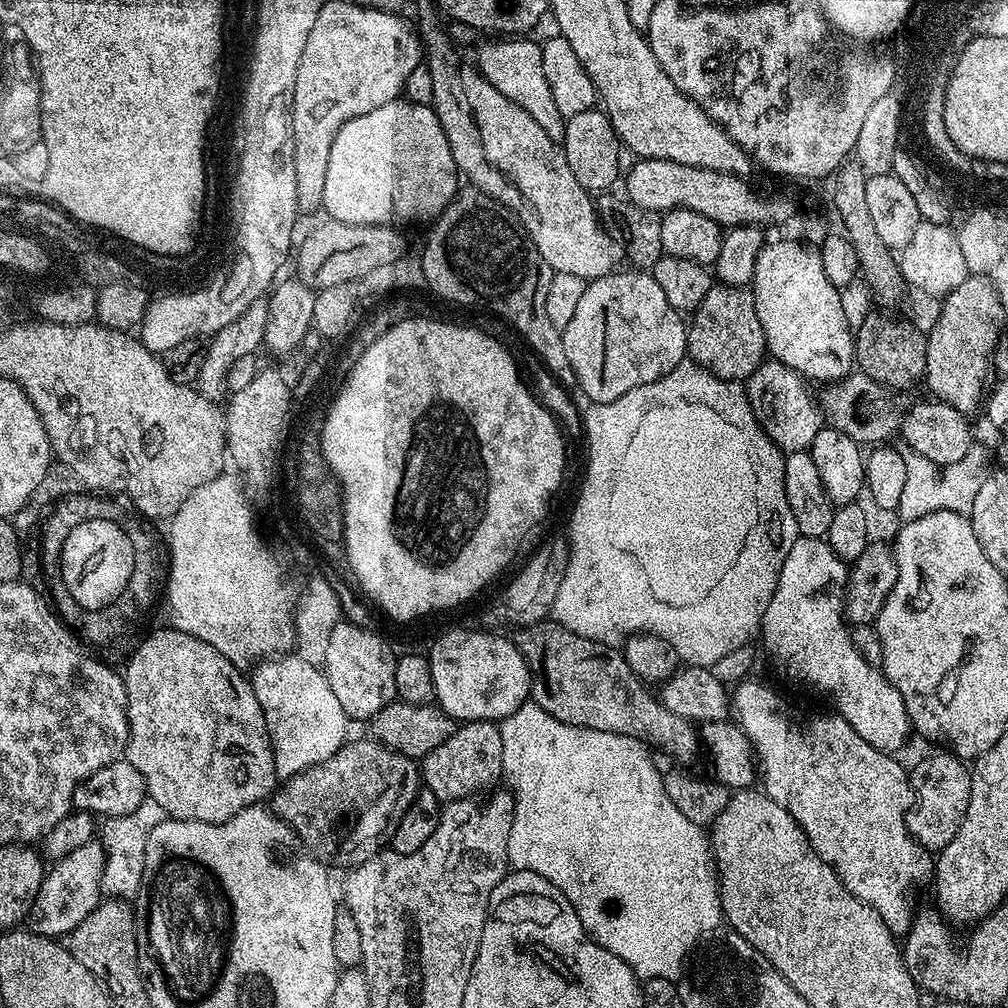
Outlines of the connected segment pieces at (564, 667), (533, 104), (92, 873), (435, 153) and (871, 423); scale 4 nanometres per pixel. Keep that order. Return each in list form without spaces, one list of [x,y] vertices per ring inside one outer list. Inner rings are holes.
[[[555,622],[532,624],[515,635],[516,649],[524,655],[532,673],[531,703],[546,710],[546,714],[590,730],[617,732],[645,742],[653,740],[680,766],[688,766],[699,752],[701,755],[702,740],[697,729],[692,729],[693,721],[666,710],[653,693],[651,696],[644,681],[630,670],[619,647],[582,638]]]
[[[492,38],[489,44],[484,44],[476,52],[475,67],[481,76],[485,76],[498,90],[498,94],[506,94],[510,102],[522,106],[546,134],[557,142],[564,138],[564,121],[562,114],[558,114],[558,105],[554,103],[554,98],[550,94],[550,86],[546,83],[546,73],[542,70],[542,50],[537,41],[532,38]]]
[[[92,839],[86,846],[66,854],[66,858],[55,861],[45,871],[44,881],[34,898],[32,907],[26,917],[26,924],[31,931],[40,936],[64,938],[71,934],[101,903],[102,870],[104,869],[104,845],[99,839]]]
[[[401,98],[346,122],[342,130],[338,130],[338,138],[334,138],[334,146],[330,146],[322,208],[331,219],[351,224],[404,226],[407,220],[431,221],[452,203],[458,191],[456,180],[458,169],[436,109]]]
[[[853,370],[839,382],[832,382],[827,385],[828,388],[824,393],[819,393],[818,403],[823,411],[824,419],[831,427],[842,430],[842,434],[846,434],[850,438],[854,438],[854,442],[861,446],[880,446],[893,435],[894,437],[900,431],[900,422],[902,419],[901,409],[896,409],[896,404],[891,400],[888,389],[879,385],[878,382],[872,381],[866,374],[859,370]]]

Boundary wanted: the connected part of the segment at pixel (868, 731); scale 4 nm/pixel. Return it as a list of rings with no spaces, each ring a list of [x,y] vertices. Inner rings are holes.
[[[797,536],[794,546],[790,546],[790,554],[786,554],[786,562],[782,562],[778,586],[774,590],[774,598],[770,598],[770,606],[766,606],[766,614],[760,623],[759,635],[760,638],[763,638],[764,646],[780,673],[796,682],[802,682],[804,685],[818,692],[828,694],[832,698],[832,702],[835,706],[835,708],[833,708],[835,713],[842,716],[846,722],[849,722],[850,726],[853,726],[860,738],[865,739],[866,742],[870,743],[870,746],[874,746],[874,748],[878,749],[880,752],[894,754],[905,744],[908,734],[909,736],[911,735],[912,727],[909,722],[909,716],[906,714],[905,703],[902,701],[902,694],[898,693],[897,688],[884,677],[884,673],[879,667],[876,667],[869,663],[868,660],[862,658],[861,652],[853,646],[850,628],[846,623],[846,617],[844,615],[844,593],[848,591],[849,571],[849,565],[843,562],[838,554],[831,549],[826,539],[819,536]]]

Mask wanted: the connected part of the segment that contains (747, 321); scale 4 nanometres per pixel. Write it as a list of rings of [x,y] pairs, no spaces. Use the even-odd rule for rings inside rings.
[[[721,282],[713,283],[710,294],[706,294],[702,306],[696,308],[687,329],[687,359],[693,364],[702,366],[707,372],[713,372],[715,376],[723,380],[747,381],[748,376],[754,374],[754,370],[758,370],[758,366],[763,364],[766,359],[768,343],[764,337],[762,322],[758,322],[756,297],[747,287],[736,287]]]

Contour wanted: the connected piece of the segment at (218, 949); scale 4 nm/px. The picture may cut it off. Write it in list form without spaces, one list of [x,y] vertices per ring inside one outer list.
[[[169,858],[160,865],[155,873],[156,881],[152,884],[152,901],[148,904],[148,940],[151,951],[154,953],[157,960],[160,961],[160,968],[164,971],[165,977],[176,997],[181,1002],[193,1000],[199,1002],[212,991],[223,967],[226,959],[226,949],[230,944],[230,905],[227,896],[224,895],[224,889],[221,888],[219,880],[212,875],[208,869],[203,868],[201,864],[197,864],[191,860],[182,860],[179,858]]]

